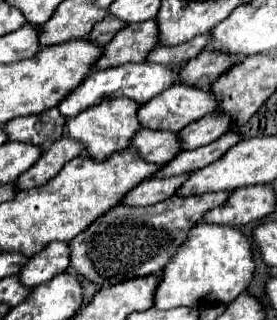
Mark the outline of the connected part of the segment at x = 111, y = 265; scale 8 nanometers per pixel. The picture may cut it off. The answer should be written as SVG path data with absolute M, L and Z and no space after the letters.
M207 192L187 198L171 196L147 208L115 206L69 242L71 266L97 286L113 286L137 276L157 274L175 254L177 246L187 238L187 232L203 218L203 214L223 204L227 196L229 192Z

